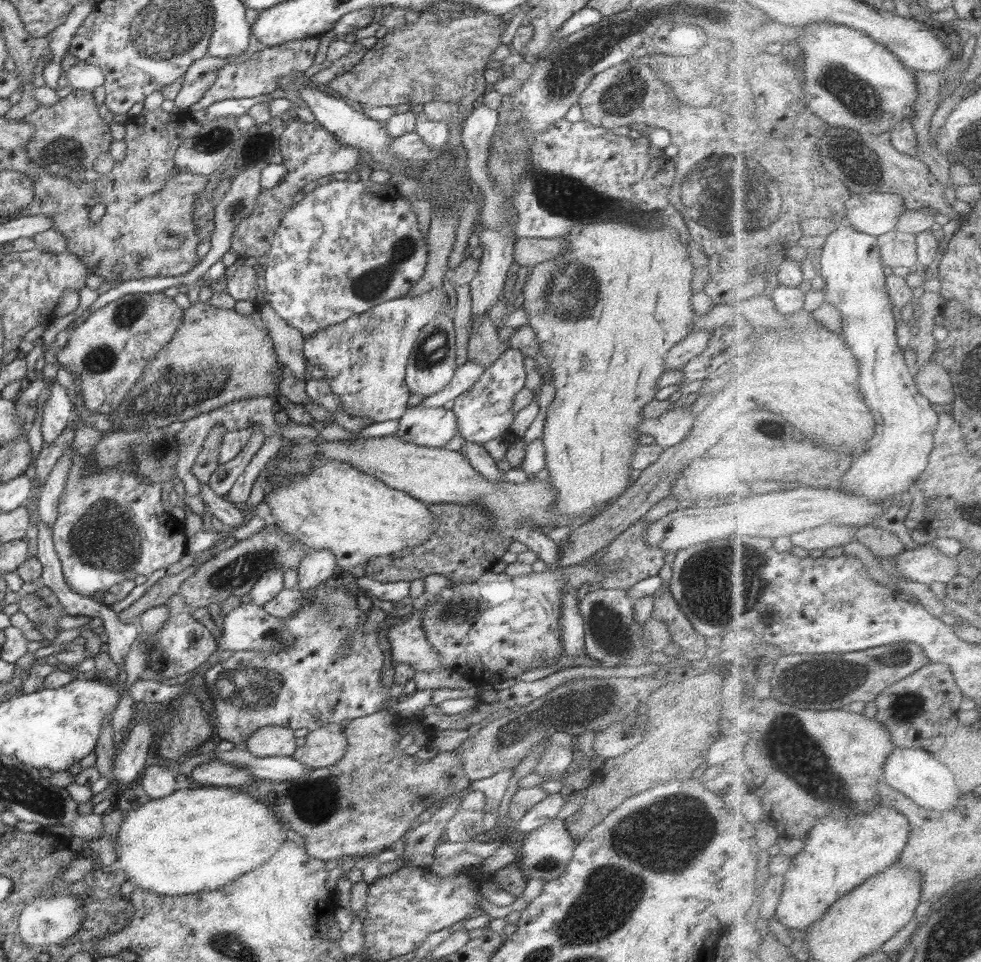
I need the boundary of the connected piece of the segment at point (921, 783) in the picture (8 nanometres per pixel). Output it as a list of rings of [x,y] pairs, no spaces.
[[[902,748],[889,757],[885,766],[886,781],[894,788],[913,798],[920,806],[932,810],[948,811],[961,804],[964,793],[960,790],[954,772],[936,756],[922,748]]]

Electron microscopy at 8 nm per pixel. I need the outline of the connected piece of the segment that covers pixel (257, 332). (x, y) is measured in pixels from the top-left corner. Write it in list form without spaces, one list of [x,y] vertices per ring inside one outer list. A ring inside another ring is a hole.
[[[201,300],[190,305],[183,315],[180,328],[174,331],[170,343],[146,363],[145,372],[135,388],[126,395],[126,400],[118,405],[115,412],[110,411],[107,414],[114,424],[125,425],[128,429],[133,426],[165,428],[172,422],[184,422],[231,402],[268,396],[275,398],[275,394],[279,392],[279,383],[274,381],[273,374],[278,369],[285,369],[280,368],[277,363],[267,330],[262,330],[254,317],[240,314],[234,309],[218,308]]]

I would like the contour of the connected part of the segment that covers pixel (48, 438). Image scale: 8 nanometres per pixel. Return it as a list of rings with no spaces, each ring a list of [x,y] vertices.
[[[54,383],[50,396],[42,406],[42,421],[40,430],[44,443],[52,443],[58,435],[62,434],[68,426],[68,422],[74,417],[72,400],[68,395],[68,387],[60,383]]]

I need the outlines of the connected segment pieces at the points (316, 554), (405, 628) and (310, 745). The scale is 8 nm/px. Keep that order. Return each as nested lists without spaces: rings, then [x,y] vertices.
[[[330,549],[308,550],[308,556],[300,561],[297,568],[298,584],[297,589],[310,593],[316,586],[324,584],[328,578],[336,575],[336,557],[330,553]]]
[[[416,613],[403,624],[389,629],[387,638],[390,641],[392,659],[422,672],[442,670],[438,651],[428,643],[426,631],[420,624],[422,621]]]
[[[330,725],[310,731],[306,744],[292,756],[306,769],[326,769],[338,763],[347,752],[348,742],[340,725]]]

